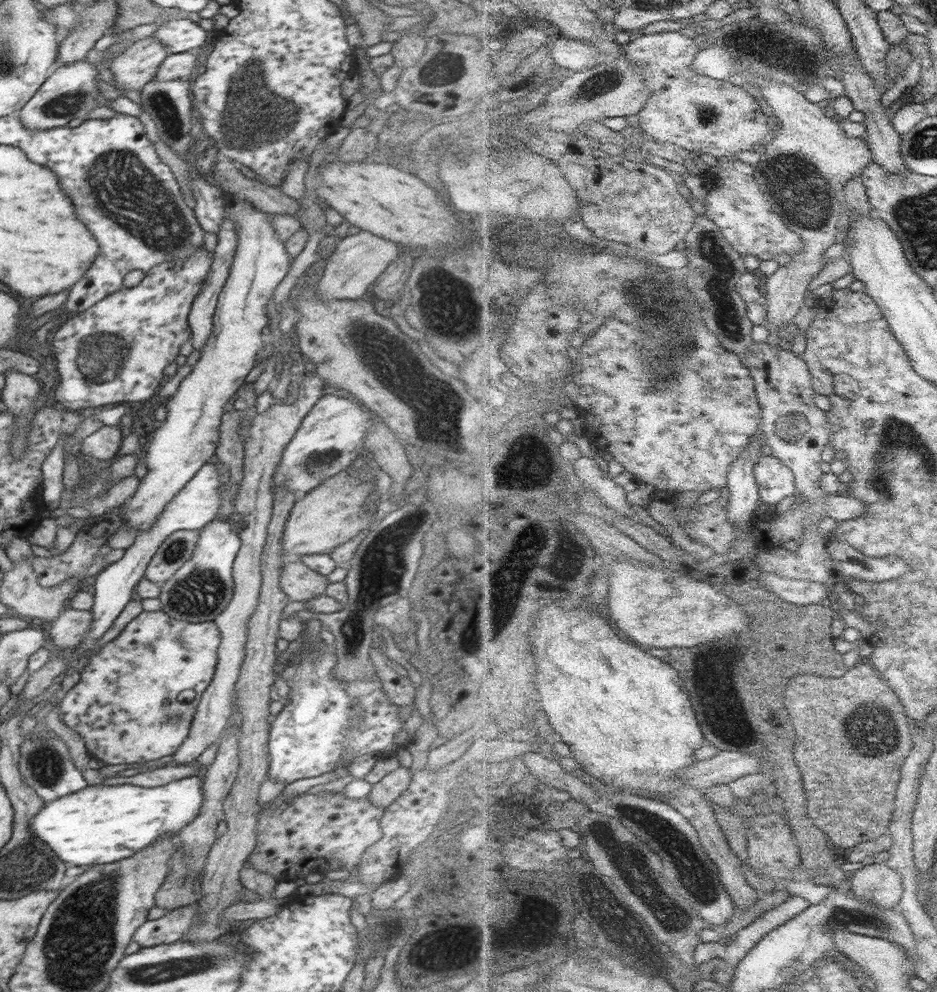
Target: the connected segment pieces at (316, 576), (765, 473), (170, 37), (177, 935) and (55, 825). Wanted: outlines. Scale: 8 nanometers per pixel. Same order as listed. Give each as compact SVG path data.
M303 561L286 563L281 570L280 590L290 601L310 601L325 595L327 576L308 568Z
M775 454L763 455L756 465L756 476L763 503L775 506L799 489L794 469Z
M183 17L166 20L150 37L162 41L169 48L170 53L179 53L197 52L206 42L208 34L198 23Z
M186 905L170 910L162 918L147 920L136 929L133 941L146 948L177 941L191 929L191 926L199 924L201 916L197 907Z
M196 776L155 787L90 785L44 806L29 822L29 829L69 866L91 867L130 858L165 834L179 834L199 816L204 801L203 782Z

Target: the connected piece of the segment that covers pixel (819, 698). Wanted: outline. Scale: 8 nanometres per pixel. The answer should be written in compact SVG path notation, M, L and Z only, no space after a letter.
M858 666L840 678L804 673L791 680L787 687L785 702L790 708L796 730L795 757L803 772L809 798L809 816L836 846L847 850L884 836L891 830L897 809L897 792L903 779L902 767L914 751L911 717L900 695L892 690L892 685L876 666L870 670Z

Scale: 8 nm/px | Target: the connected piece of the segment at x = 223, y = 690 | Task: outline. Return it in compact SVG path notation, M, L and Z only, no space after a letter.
M315 369L309 370L300 384L300 398L281 404L275 401L266 412L258 413L254 423L248 427L248 435L244 439L245 446L243 472L240 493L235 498L235 510L239 518L246 521L246 528L240 531L241 547L233 562L233 581L235 590L225 610L214 620L221 633L221 644L218 647L218 664L214 677L206 690L202 693L197 706L195 717L190 726L190 731L184 743L173 755L172 764L186 764L196 760L207 747L218 743L226 723L233 712L234 685L239 678L241 665L246 655L246 642L248 637L248 621L256 605L258 605L258 593L261 584L261 556L267 541L267 528L271 521L274 494L273 476L280 463L285 446L299 429L302 419L308 414L318 400L322 398L324 382L318 377Z

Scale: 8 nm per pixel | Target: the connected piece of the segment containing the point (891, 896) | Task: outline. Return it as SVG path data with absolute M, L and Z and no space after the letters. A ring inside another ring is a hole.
M877 859L852 869L852 888L864 902L873 902L876 906L882 908L900 907L906 890L903 876L887 862Z

